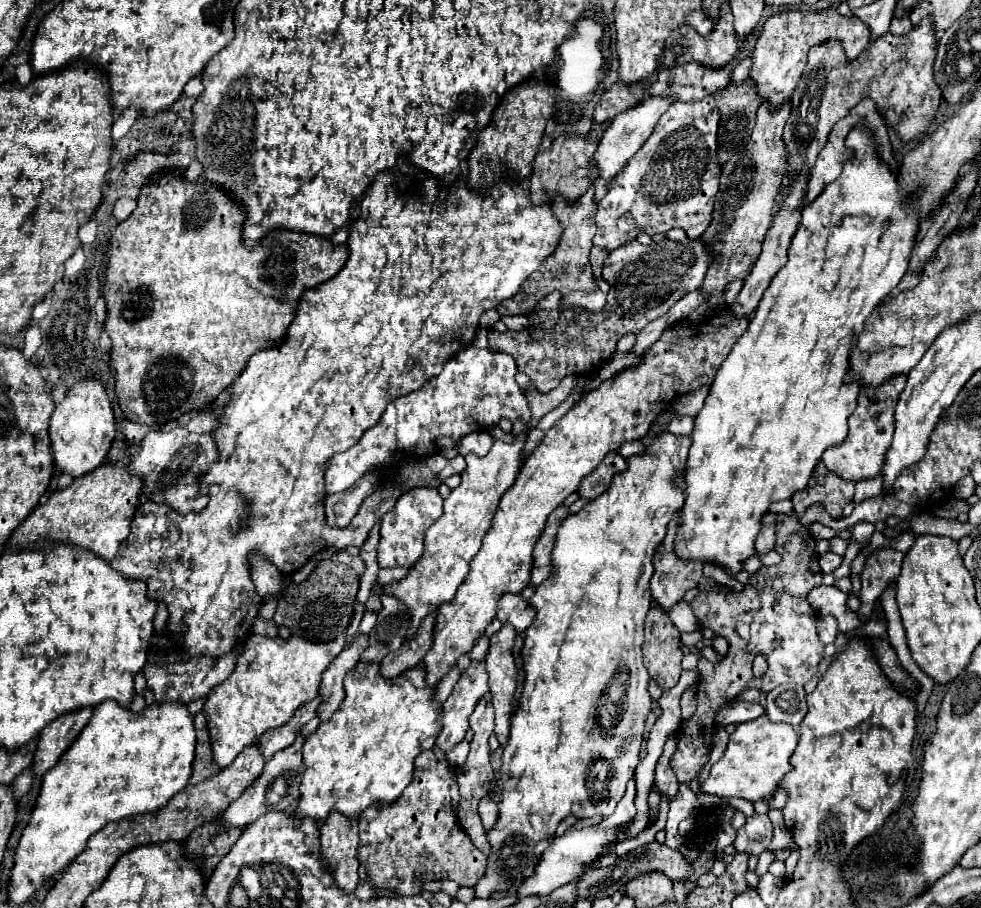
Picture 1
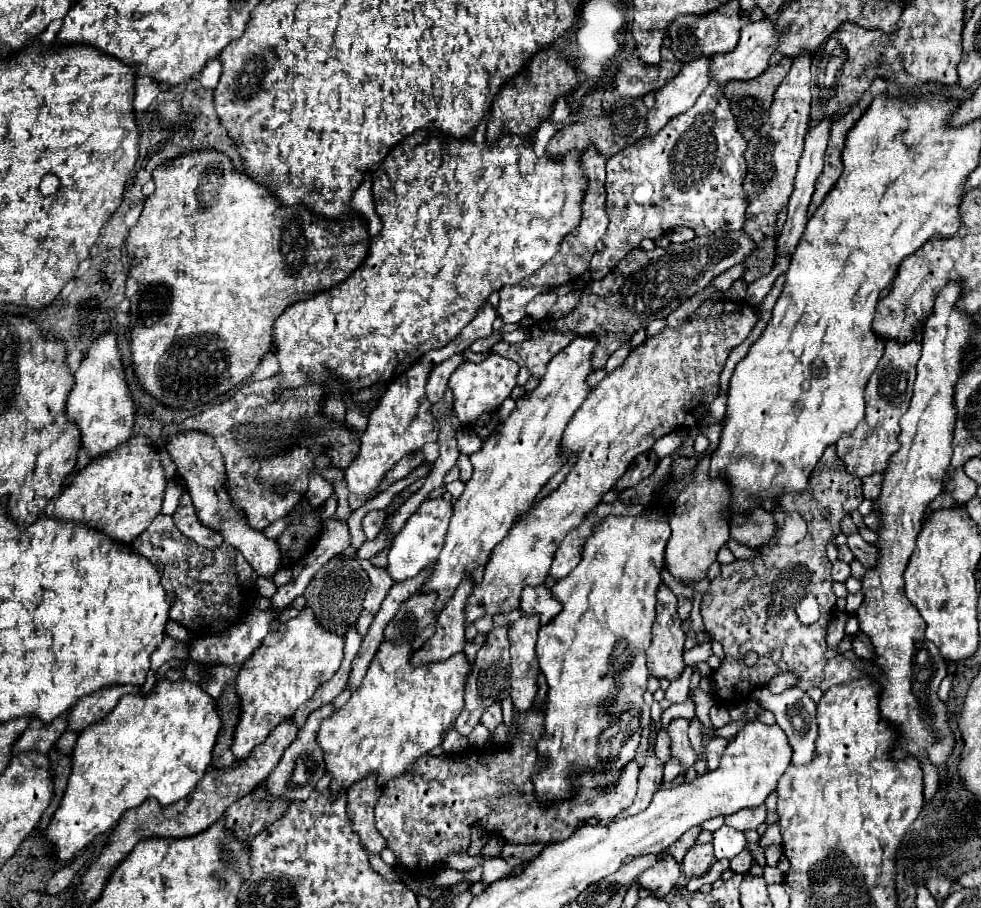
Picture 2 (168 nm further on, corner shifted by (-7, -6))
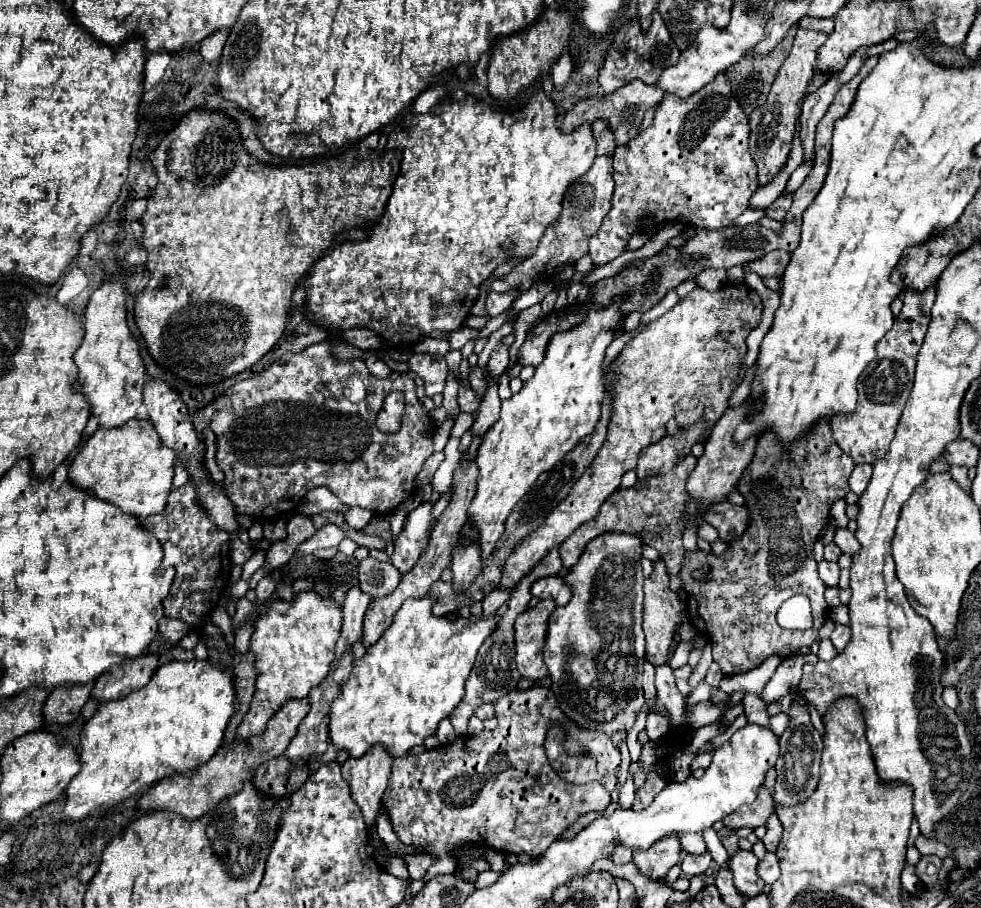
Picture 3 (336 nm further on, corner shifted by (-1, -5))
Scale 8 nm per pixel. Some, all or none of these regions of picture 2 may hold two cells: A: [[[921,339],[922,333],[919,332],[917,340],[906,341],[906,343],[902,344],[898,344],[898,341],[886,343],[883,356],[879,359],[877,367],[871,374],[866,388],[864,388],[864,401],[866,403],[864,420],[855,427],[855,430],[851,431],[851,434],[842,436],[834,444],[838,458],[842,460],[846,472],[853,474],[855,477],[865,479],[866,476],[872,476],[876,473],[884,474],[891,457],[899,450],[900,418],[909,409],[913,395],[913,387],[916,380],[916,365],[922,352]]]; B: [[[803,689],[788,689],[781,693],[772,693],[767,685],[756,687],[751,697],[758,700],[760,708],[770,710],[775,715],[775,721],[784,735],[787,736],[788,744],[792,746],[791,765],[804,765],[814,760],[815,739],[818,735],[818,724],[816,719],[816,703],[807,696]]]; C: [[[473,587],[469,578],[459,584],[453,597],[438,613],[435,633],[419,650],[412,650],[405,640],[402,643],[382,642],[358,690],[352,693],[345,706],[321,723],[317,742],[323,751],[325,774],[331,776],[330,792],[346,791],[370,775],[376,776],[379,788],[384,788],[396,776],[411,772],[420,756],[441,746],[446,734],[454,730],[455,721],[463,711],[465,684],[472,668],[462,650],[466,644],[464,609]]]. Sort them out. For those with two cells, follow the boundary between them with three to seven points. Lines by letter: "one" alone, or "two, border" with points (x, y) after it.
A: one
B: one
C: two, border (413, 650), (409, 663), (415, 666), (442, 661), (457, 652), (461, 653)

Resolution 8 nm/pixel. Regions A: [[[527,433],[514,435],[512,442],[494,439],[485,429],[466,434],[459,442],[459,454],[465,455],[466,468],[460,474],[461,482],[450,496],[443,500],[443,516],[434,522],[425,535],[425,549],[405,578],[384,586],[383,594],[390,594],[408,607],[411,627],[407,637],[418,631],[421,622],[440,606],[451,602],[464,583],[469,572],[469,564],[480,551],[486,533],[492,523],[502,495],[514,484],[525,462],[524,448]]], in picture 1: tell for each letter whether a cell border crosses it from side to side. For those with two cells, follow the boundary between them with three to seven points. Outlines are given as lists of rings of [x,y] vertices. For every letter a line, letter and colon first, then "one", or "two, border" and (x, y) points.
A: two, border (494, 439), (484, 455), (478, 455), (472, 451), (464, 454)

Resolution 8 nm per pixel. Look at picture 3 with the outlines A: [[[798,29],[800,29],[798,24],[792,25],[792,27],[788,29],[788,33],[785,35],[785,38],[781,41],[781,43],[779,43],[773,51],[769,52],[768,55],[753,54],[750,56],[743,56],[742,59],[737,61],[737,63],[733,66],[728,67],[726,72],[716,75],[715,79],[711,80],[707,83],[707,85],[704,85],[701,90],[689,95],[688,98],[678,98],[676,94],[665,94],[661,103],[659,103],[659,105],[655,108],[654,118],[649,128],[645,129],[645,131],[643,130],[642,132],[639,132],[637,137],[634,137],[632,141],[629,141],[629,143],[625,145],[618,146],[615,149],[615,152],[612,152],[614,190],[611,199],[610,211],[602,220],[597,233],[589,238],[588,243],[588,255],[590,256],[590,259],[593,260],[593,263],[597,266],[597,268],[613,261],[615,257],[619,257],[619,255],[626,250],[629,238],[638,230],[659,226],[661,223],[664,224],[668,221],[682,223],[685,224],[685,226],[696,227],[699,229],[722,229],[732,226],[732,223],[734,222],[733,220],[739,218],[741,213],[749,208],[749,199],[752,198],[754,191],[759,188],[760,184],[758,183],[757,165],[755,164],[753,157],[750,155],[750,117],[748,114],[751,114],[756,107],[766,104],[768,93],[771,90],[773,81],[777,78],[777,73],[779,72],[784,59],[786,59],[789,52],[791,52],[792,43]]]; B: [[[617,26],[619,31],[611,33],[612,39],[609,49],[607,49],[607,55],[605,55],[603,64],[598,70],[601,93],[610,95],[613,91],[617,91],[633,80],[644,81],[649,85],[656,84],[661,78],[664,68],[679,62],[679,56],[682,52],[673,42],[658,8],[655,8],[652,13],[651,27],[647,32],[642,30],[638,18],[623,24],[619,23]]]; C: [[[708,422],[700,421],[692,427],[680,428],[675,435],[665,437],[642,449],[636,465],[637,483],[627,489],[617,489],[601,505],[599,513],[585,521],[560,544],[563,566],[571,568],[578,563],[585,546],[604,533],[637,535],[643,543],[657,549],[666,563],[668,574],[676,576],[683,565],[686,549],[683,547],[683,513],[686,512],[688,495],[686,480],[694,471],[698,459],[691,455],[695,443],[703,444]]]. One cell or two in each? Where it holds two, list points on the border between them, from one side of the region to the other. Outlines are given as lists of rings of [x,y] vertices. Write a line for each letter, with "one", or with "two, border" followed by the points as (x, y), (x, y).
A: two, border (726, 72), (730, 90), (740, 107), (747, 114)
B: one
C: two, border (690, 454), (686, 455), (668, 471), (647, 475), (638, 479)

